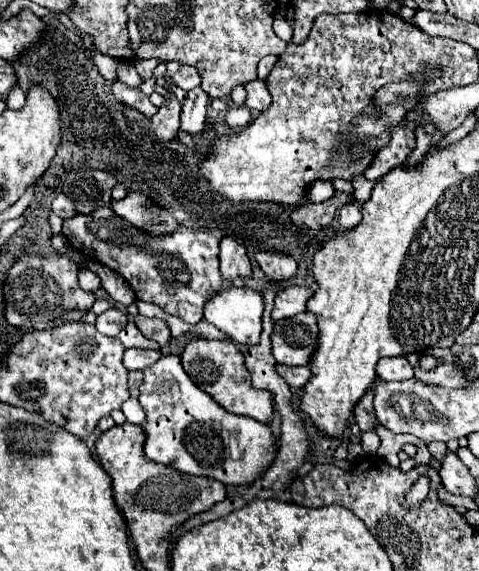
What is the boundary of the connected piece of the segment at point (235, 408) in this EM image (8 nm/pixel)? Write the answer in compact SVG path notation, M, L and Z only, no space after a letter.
M191 340L181 352L181 364L189 378L215 402L219 402L227 412L249 416L263 424L267 424L273 418L273 394L267 390L253 388L251 374L247 372L243 362L243 354L229 340Z

